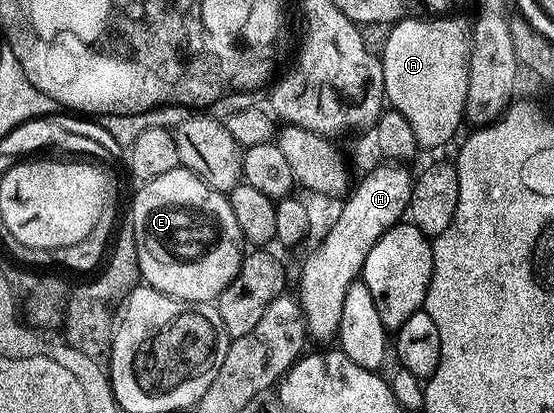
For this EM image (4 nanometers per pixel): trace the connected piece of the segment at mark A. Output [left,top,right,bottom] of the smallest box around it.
[382,16,470,147]

